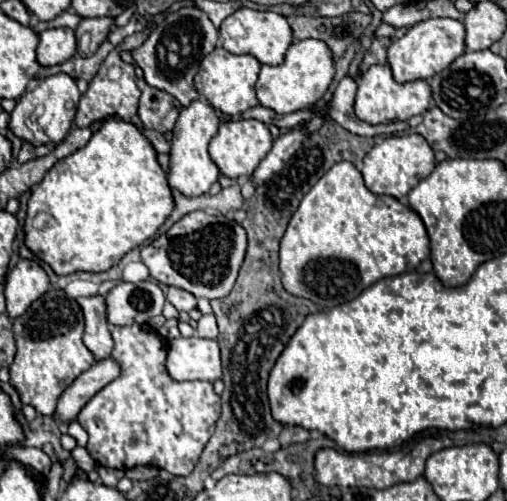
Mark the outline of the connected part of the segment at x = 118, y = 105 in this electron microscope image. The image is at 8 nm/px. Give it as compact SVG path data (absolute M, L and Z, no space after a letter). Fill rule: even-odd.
M113 51L113 53L109 53L107 61L103 61L103 65L101 65L99 73L93 77L93 81L89 83L89 89L81 95L81 101L79 101L79 105L77 105L75 125L77 125L77 127L89 127L93 121L99 121L99 119L105 119L105 117L117 113L117 115L121 115L121 119L135 123L135 125L145 133L145 137L151 141L151 145L153 145L159 153L167 153L167 155L169 155L171 143L169 143L161 133L157 133L157 131L147 131L147 129L143 129L143 125L139 123L139 117L137 117L139 97L141 97L141 91L139 91L137 85L135 85L135 69L133 69L133 65L123 63L121 57L119 57L119 51ZM111 65L119 65L119 67L121 67L123 75L121 75L119 81L111 81L111 79L107 77L107 69L109 69Z

